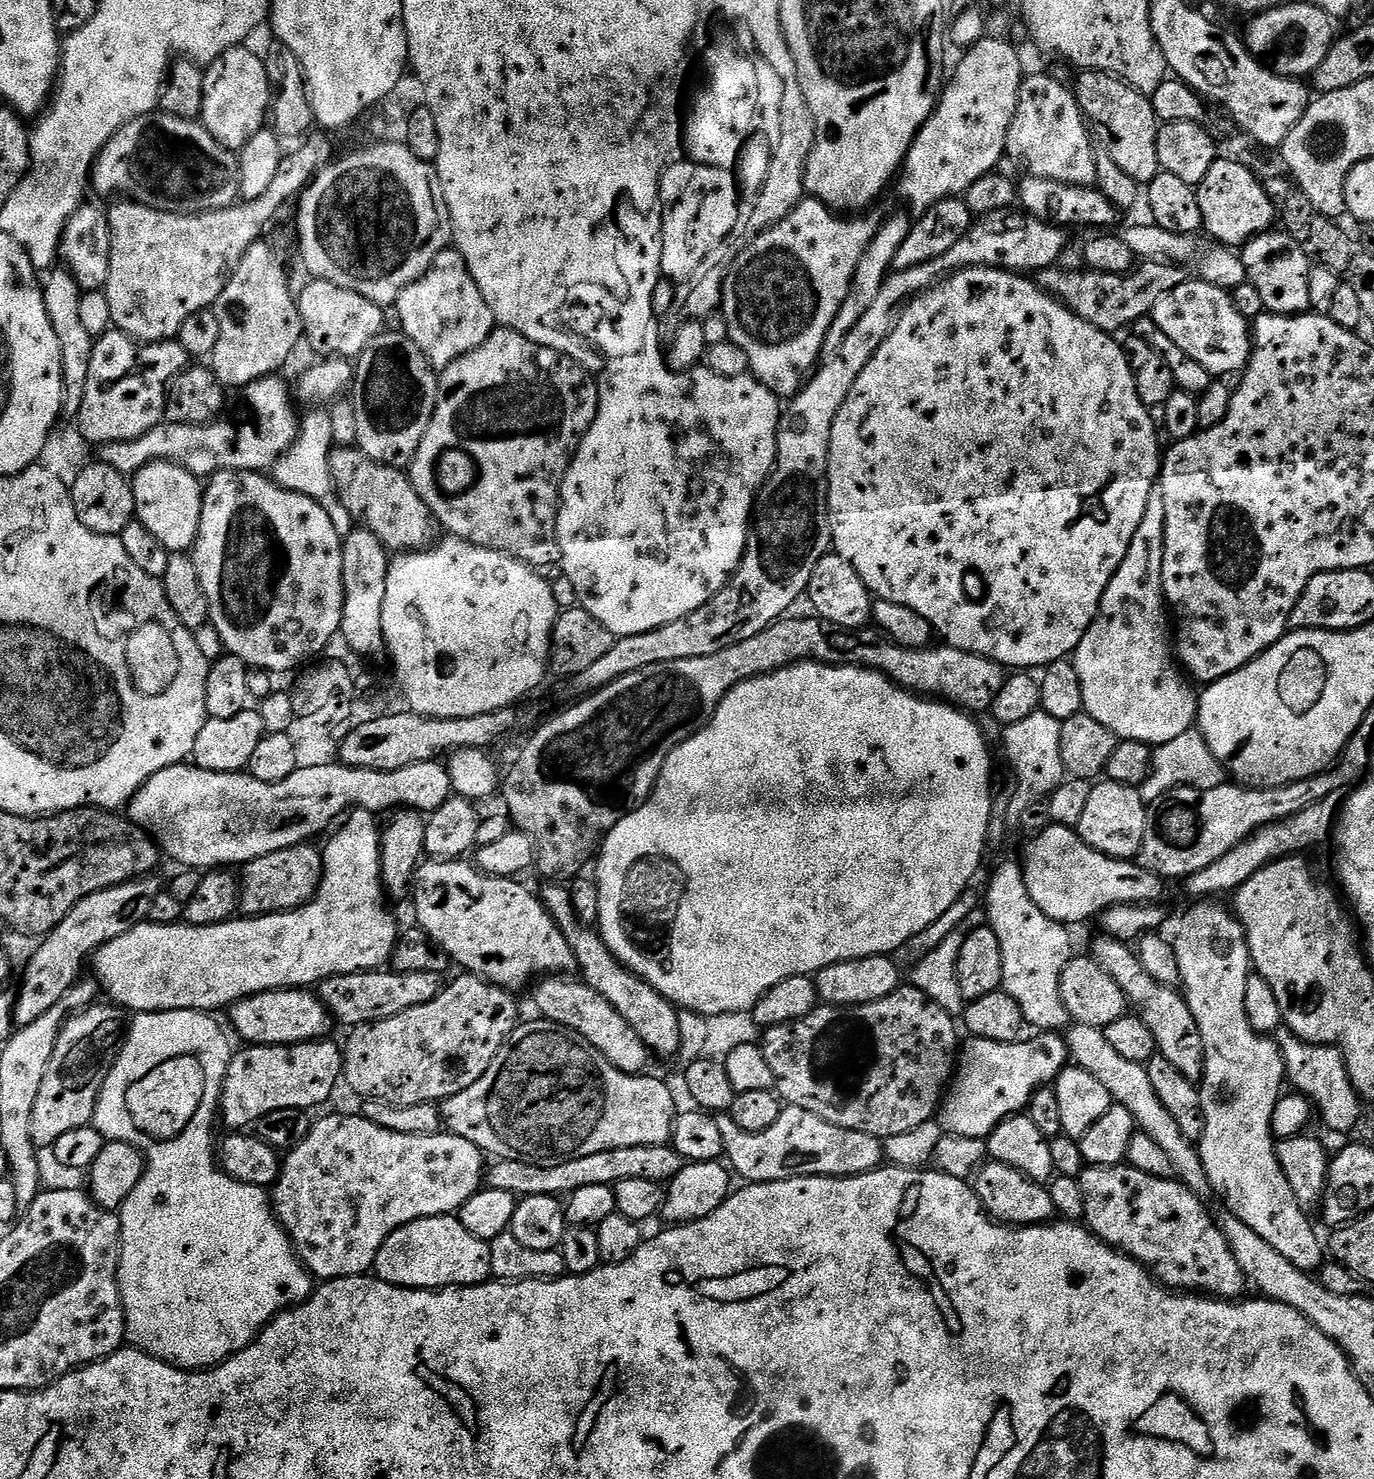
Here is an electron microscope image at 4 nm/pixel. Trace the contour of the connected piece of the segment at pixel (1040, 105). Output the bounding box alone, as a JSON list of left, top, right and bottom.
[1006,72,1096,186]

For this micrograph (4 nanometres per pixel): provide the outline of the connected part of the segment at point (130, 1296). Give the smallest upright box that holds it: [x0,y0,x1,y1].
[92,1010,314,1370]

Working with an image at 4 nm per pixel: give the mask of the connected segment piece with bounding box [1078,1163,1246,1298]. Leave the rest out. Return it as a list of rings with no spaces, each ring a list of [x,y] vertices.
[[[1127,1163],[1085,1167],[1078,1181],[1082,1202],[1085,1203],[1082,1220],[1092,1235],[1103,1240],[1109,1248],[1115,1248],[1144,1265],[1163,1287],[1169,1290],[1187,1290],[1192,1294],[1207,1294],[1212,1298],[1240,1298],[1245,1295],[1246,1281],[1242,1266],[1238,1266],[1234,1254],[1228,1248],[1219,1223],[1208,1217],[1208,1212],[1200,1201],[1203,1199],[1191,1192],[1185,1184],[1175,1178],[1159,1180],[1150,1174],[1142,1174],[1142,1170],[1129,1168]]]

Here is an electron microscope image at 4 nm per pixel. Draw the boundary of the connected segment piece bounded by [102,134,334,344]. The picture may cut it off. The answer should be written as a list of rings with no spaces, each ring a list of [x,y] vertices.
[[[320,134],[324,136],[309,135],[307,138],[301,139],[295,145],[293,152],[289,151],[282,158],[282,162],[278,166],[278,170],[274,174],[270,187],[267,188],[266,194],[262,194],[262,198],[254,198],[253,200],[244,200],[232,204],[228,208],[222,210],[214,210],[213,212],[202,212],[199,214],[181,214],[178,212],[163,212],[157,208],[147,208],[145,204],[135,203],[127,198],[121,199],[113,208],[107,209],[108,221],[110,222],[110,234],[112,235],[112,245],[110,246],[110,278],[106,282],[106,286],[102,291],[106,294],[106,298],[110,302],[110,318],[113,325],[119,331],[124,332],[127,336],[131,336],[137,342],[146,344],[159,344],[162,340],[176,340],[180,334],[182,322],[186,322],[186,318],[190,318],[190,314],[198,314],[199,312],[211,309],[215,305],[218,294],[222,294],[222,290],[230,282],[230,278],[234,274],[234,270],[238,266],[238,262],[242,262],[242,254],[246,254],[246,250],[250,250],[250,246],[254,246],[254,242],[258,242],[265,235],[264,232],[268,228],[268,223],[287,206],[288,203],[295,201],[297,197],[303,193],[304,189],[312,183],[317,172],[325,167],[333,159],[331,135]]]

